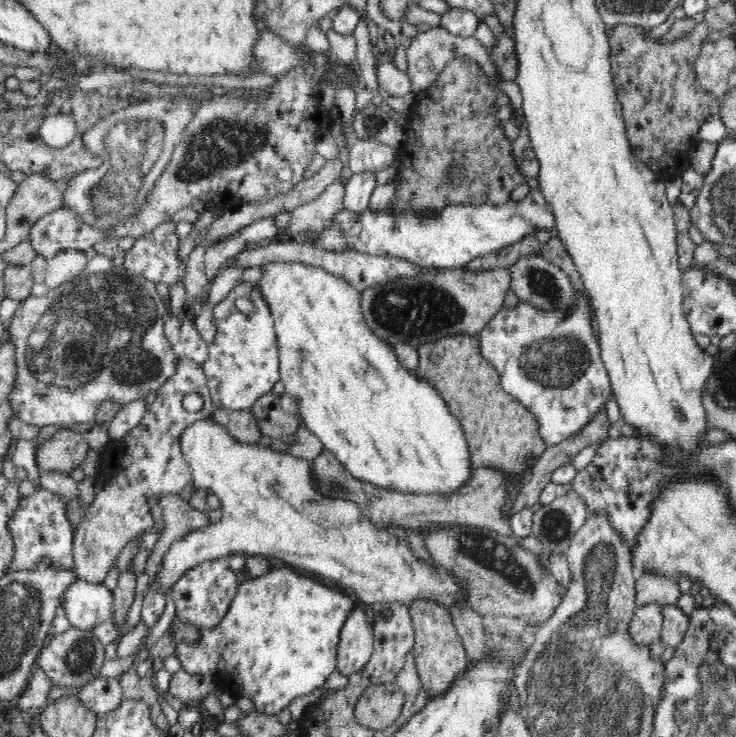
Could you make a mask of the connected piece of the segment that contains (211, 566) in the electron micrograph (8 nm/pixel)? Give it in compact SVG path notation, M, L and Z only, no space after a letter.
M227 557L218 560L204 560L198 566L184 572L182 578L171 588L172 600L175 606L175 616L186 625L197 629L212 629L220 624L228 606L236 596L236 573L228 565Z

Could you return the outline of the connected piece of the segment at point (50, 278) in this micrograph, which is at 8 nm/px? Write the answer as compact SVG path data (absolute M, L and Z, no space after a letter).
M74 249L60 251L56 256L52 257L52 260L48 260L48 270L46 270L48 288L53 289L70 282L83 272L86 262L83 251Z

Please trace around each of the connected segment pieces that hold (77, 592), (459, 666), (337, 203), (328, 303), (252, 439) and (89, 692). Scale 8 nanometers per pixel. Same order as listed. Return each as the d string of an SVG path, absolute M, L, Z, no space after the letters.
M78 578L61 598L61 606L72 627L84 631L93 631L96 626L108 621L112 617L113 604L113 592L104 583Z
M418 599L408 606L415 632L415 665L420 682L429 697L443 693L470 664L467 652L448 609L434 599Z
M336 178L320 196L291 211L289 224L281 236L286 240L300 241L302 234L306 234L308 230L320 232L328 228L336 212L343 208L344 195L345 187L342 186L342 178Z
M268 262L268 264L262 264L262 266L265 267L265 273L256 285L260 287L260 293L266 299L270 313L272 313L279 353L280 382L284 384L285 394L298 402L298 418L301 420L301 424L318 437L323 446L332 452L354 478L371 483L376 487L416 495L452 495L457 489L470 481L474 468L470 465L470 451L460 422L448 409L446 401L436 391L436 388L430 382L418 376L417 373L405 368L398 361L393 348L387 346L384 340L377 337L368 328L361 309L361 292L358 292L341 276L330 274L323 268L302 262Z
M215 408L212 413L212 419L227 428L230 436L236 438L236 441L256 444L261 436L258 422L250 410L231 410Z
M99 675L88 681L74 697L99 716L116 710L124 699L122 694L118 678L104 679Z

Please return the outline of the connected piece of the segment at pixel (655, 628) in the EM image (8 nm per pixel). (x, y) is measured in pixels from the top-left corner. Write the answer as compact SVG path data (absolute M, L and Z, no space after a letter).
M656 603L638 605L629 623L628 633L636 644L649 646L660 639L662 626L662 606Z

